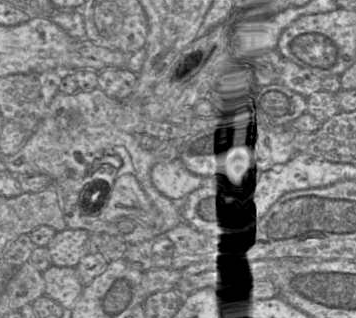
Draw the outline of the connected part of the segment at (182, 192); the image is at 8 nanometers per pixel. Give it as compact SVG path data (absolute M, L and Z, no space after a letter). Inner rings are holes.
M180 159L155 164L151 180L154 187L172 201L183 201L194 190L211 183L210 178L190 172Z

